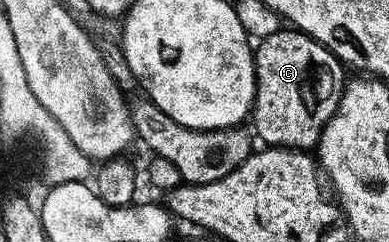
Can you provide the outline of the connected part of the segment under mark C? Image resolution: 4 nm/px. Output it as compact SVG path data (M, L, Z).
M280 28L279 31L277 31L277 33L274 34L273 36L269 36L268 38L262 39L262 41L260 41L258 43L258 45L256 45L254 47L253 53L255 55L255 105L251 107L251 113L249 115L249 118L250 118L250 121L252 123L255 121L255 130L256 131L254 130L254 133L257 135L257 138L258 138L257 133L259 133L259 138L260 138L261 141L263 141L263 142L260 142L260 143L266 144L268 147L271 147L271 148L282 148L282 149L285 149L285 150L301 150L301 151L304 151L304 152L310 151L312 148L318 147L319 138L323 134L323 126L335 114L335 109L337 108L337 104L339 103L339 94L333 92L333 94L329 95L328 98L327 98L326 92L323 91L323 90L319 90L319 81L322 80L323 74L329 73L330 70L335 70L337 68L340 69L341 63L340 63L339 59L336 58L335 55L330 54L326 50L326 48L321 45L320 42L315 41L315 39L311 38L308 34L304 34L302 30L296 30L294 28Z

